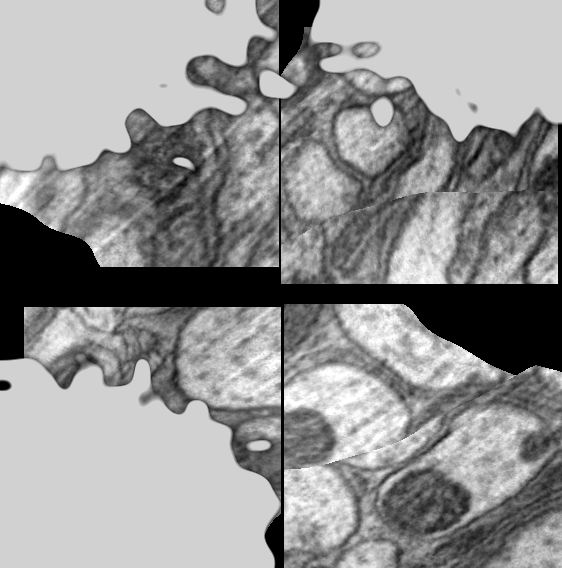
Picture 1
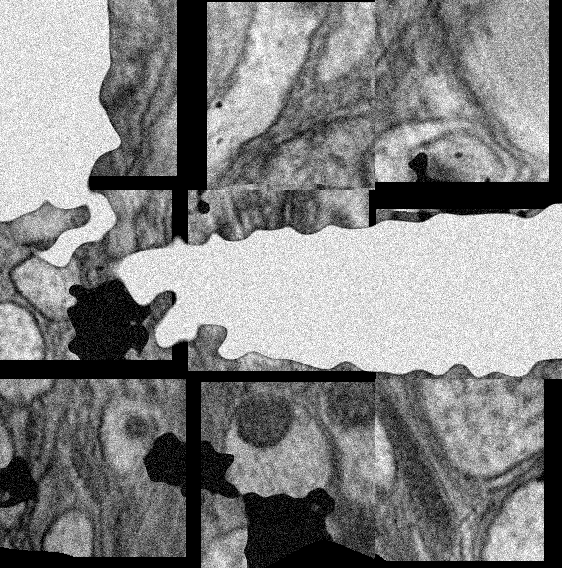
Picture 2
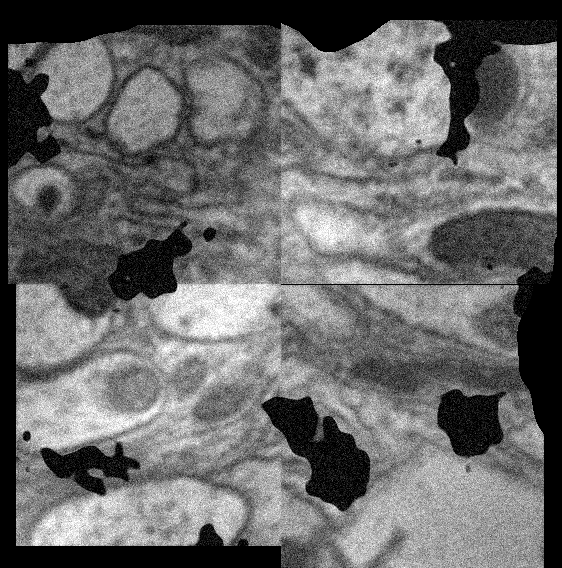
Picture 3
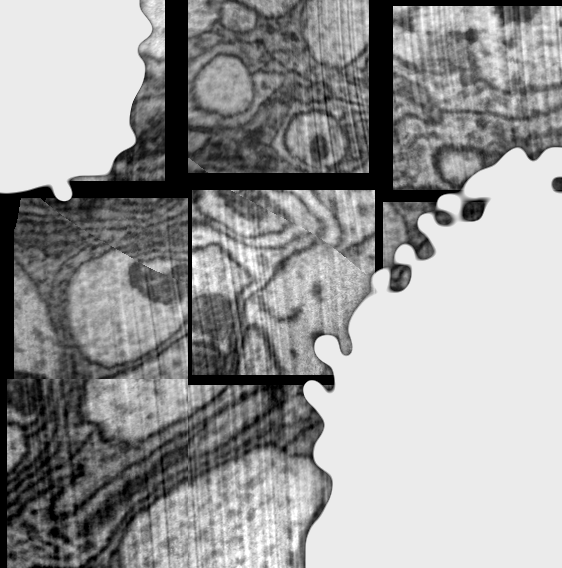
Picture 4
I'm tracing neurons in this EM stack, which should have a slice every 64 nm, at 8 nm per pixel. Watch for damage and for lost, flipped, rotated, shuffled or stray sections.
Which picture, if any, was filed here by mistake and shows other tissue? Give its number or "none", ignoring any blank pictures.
none

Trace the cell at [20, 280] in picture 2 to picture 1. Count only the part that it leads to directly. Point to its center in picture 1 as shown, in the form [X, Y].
[367, 140]

